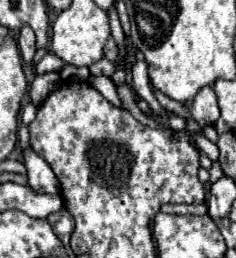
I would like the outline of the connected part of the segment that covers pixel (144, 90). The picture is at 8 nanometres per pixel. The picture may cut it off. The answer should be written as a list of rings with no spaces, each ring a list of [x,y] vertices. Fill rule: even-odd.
[[[136,61],[136,65],[132,67],[132,89],[136,91],[136,95],[140,95],[142,99],[146,99],[152,107],[152,111],[156,115],[164,115],[166,117],[166,111],[162,109],[162,105],[156,101],[154,97],[154,91],[152,91],[152,85],[150,85],[150,77],[148,77],[148,65],[146,61]]]

